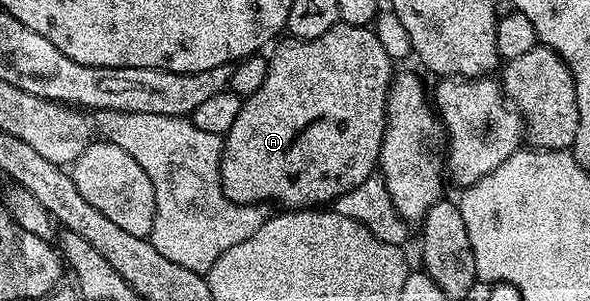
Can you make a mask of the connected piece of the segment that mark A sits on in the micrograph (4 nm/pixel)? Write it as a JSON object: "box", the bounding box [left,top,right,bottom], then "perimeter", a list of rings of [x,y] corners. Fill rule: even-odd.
{"box":[221,22,393,210],"perimeter":[[[336,22],[333,28],[329,28],[329,32],[325,32],[325,36],[317,36],[313,40],[288,37],[286,41],[280,41],[274,47],[276,50],[269,54],[265,81],[261,83],[261,88],[257,88],[257,92],[253,92],[253,96],[243,99],[241,112],[237,114],[237,120],[233,120],[233,128],[229,128],[229,132],[225,135],[221,160],[221,184],[225,196],[229,196],[229,200],[239,202],[243,206],[276,202],[279,208],[287,210],[323,208],[335,203],[339,197],[353,191],[359,184],[364,184],[365,180],[369,180],[371,175],[376,173],[387,127],[387,93],[391,91],[393,59],[389,56],[389,52],[385,52],[385,47],[382,46],[381,40],[377,40],[371,26],[354,26],[348,22]]]}

